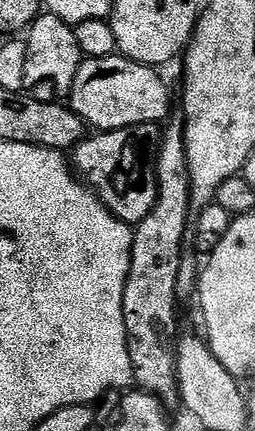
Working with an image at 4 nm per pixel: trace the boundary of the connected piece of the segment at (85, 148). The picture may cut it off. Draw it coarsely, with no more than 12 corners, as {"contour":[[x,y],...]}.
{"contour":[[158,124],[99,131],[73,169],[117,219],[157,203]]}

